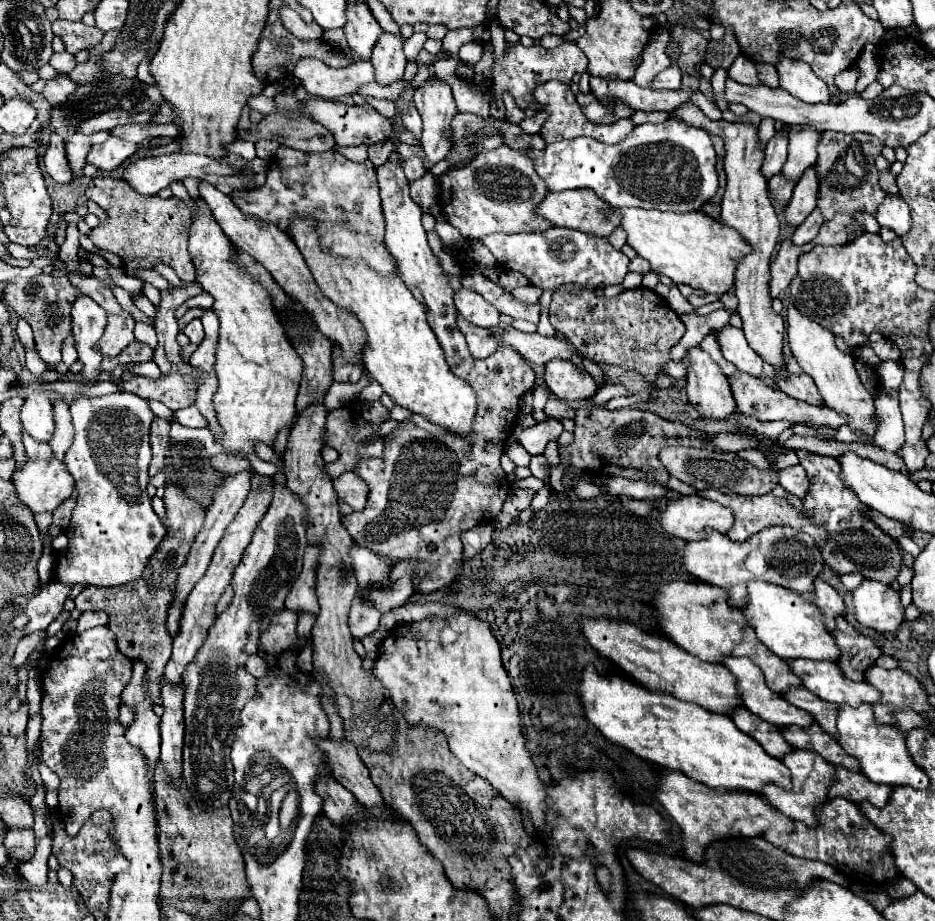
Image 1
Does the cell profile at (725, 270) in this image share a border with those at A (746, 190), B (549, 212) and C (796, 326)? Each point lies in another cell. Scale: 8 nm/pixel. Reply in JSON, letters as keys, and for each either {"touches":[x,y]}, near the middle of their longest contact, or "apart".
{"A":{"touches":[742,256]},"B":{"touches":[613,213]},"C":"apart"}

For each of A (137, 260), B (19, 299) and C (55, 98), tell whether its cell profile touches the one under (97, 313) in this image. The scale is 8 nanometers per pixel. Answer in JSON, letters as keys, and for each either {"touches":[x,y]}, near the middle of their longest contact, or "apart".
{"A":"apart","B":{"touches":[71,311]},"C":"apart"}

